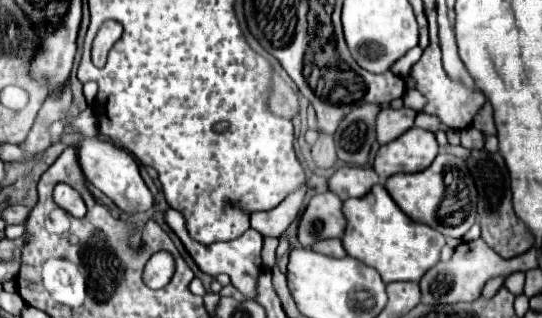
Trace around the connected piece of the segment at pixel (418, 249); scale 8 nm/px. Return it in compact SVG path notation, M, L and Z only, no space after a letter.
M373 186L363 198L349 198L343 202L343 216L347 220L343 232L345 252L363 264L375 268L383 282L411 280L419 282L421 276L439 262L439 252L445 246L445 236L427 224L413 222L393 202L383 186Z

